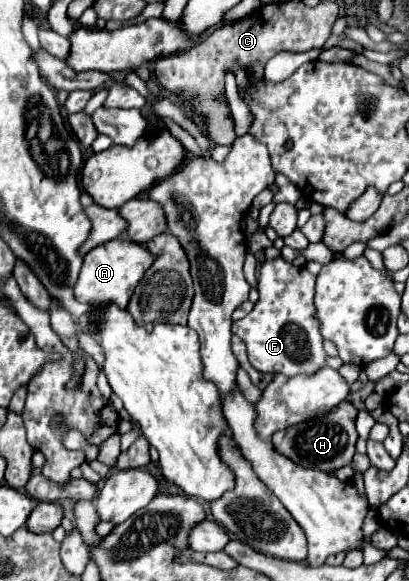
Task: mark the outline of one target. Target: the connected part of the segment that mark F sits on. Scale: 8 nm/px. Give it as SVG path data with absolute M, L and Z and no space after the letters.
M283 256L265 260L259 270L259 302L243 320L233 322L237 334L249 350L249 362L263 374L313 374L325 364L323 338L313 318L315 276L305 266L285 262Z

